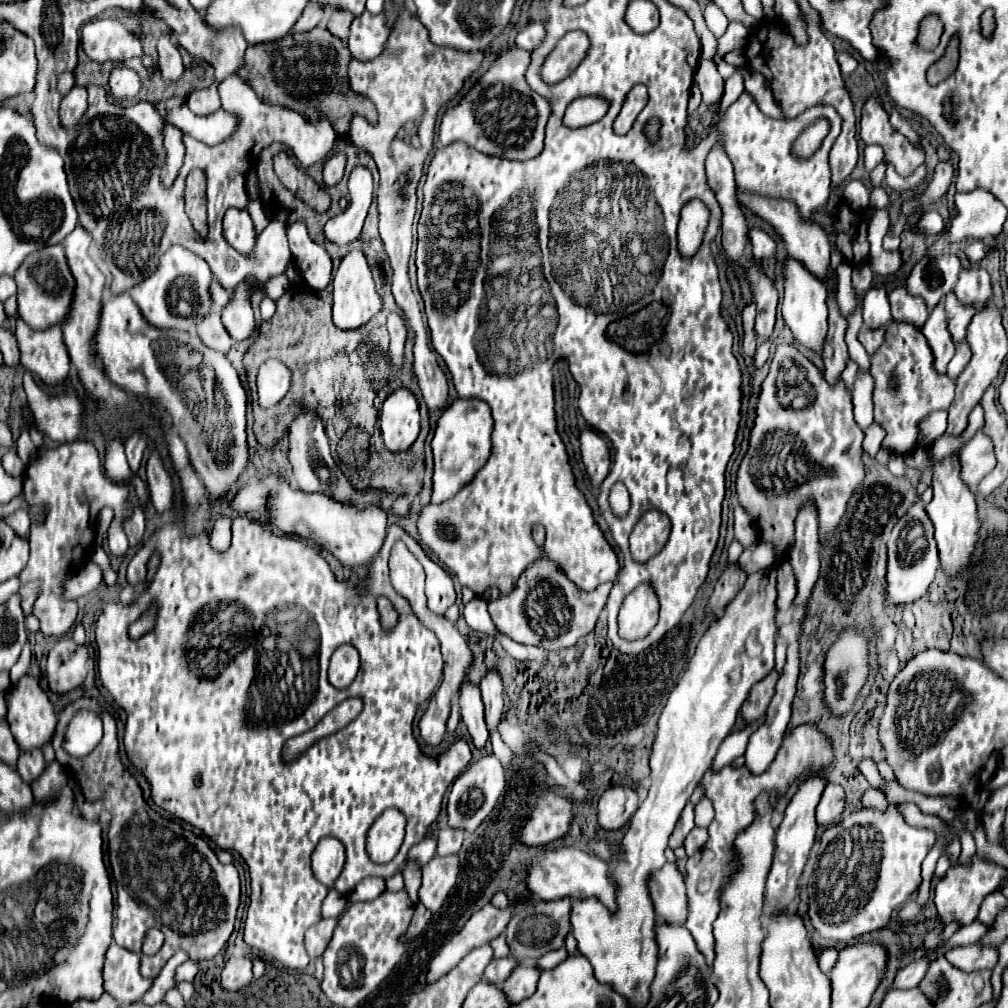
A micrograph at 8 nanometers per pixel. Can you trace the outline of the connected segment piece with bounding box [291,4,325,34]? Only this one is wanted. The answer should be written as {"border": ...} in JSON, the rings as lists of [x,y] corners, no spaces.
{"border":[[[307,4],[307,8],[303,10],[301,18],[295,22],[295,28],[293,28],[291,32],[293,32],[293,34],[297,34],[297,32],[309,32],[311,28],[315,28],[315,26],[321,22],[321,18],[323,18],[323,16],[325,16],[323,6]]]}

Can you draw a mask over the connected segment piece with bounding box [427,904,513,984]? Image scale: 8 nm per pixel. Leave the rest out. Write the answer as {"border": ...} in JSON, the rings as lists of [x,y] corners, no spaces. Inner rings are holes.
{"border":[[[485,904],[479,912],[475,912],[467,920],[467,924],[431,960],[429,972],[427,972],[427,982],[431,984],[437,978],[445,976],[449,970],[453,970],[457,966],[457,962],[461,962],[461,958],[469,950],[495,940],[505,930],[511,916],[513,916],[511,906],[507,906],[505,910],[499,910],[491,904]]]}

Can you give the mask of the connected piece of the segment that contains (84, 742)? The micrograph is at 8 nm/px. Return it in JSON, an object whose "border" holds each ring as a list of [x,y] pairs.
{"border":[[[79,712],[69,728],[63,742],[63,748],[72,756],[83,757],[89,754],[99,744],[103,736],[101,718],[93,712]]]}

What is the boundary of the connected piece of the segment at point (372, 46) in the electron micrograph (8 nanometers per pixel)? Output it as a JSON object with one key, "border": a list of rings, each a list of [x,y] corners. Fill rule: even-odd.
{"border":[[[363,12],[361,16],[355,16],[349,28],[349,50],[353,58],[367,62],[373,60],[385,50],[385,42],[391,34],[391,26],[387,22],[385,14],[373,16],[371,12]]]}

